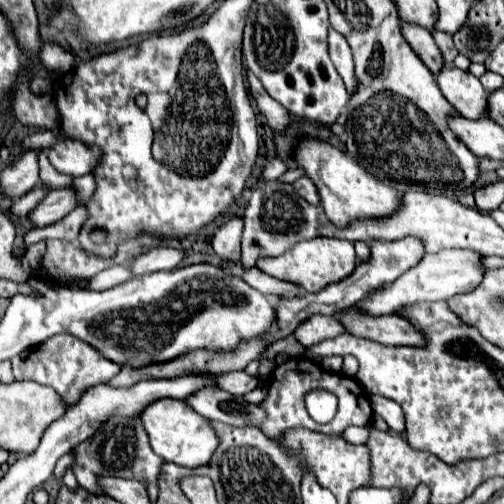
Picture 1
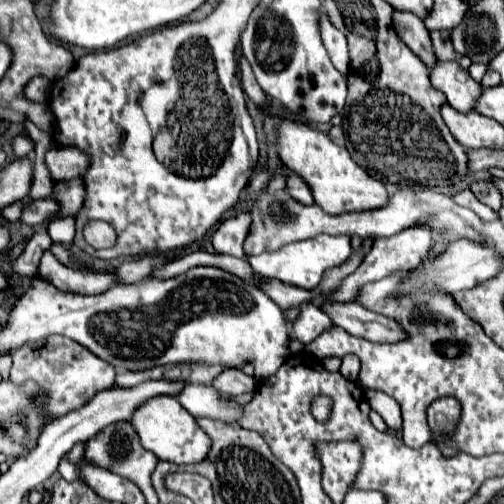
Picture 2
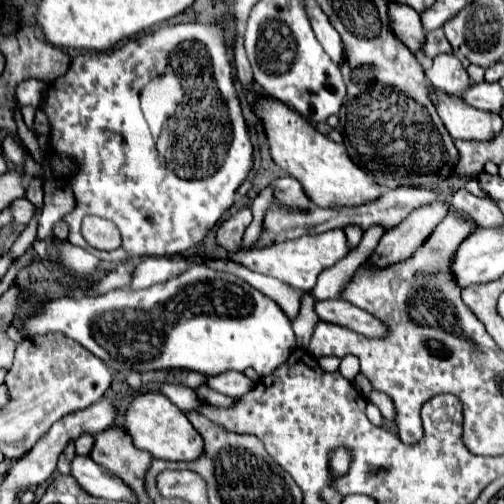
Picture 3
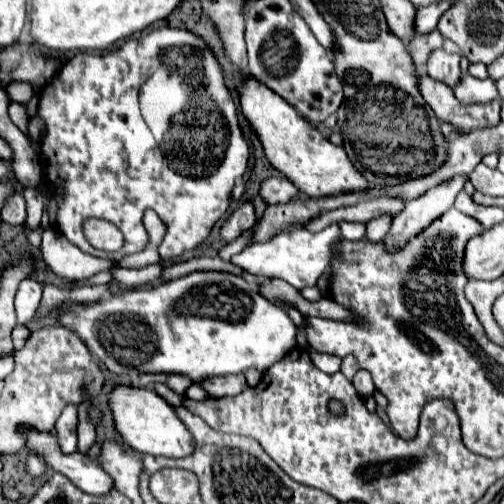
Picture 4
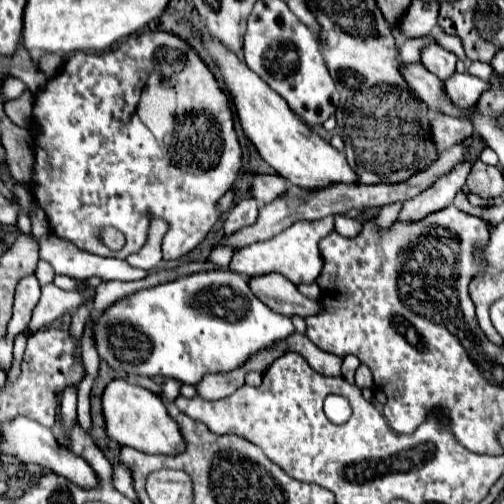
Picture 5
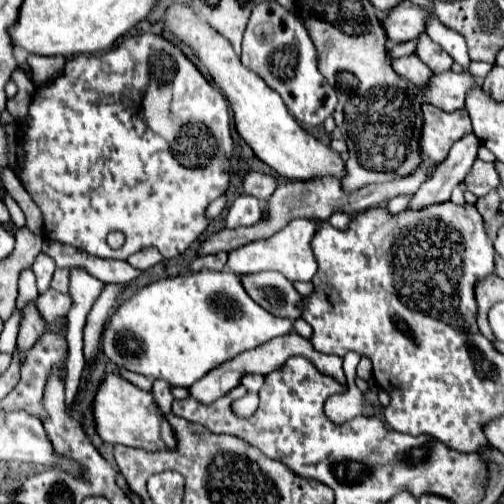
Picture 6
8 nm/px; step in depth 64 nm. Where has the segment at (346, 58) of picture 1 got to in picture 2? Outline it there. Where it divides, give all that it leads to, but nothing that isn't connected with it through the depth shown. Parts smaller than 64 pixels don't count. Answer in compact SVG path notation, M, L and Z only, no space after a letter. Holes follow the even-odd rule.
M326 16L320 18L320 30L322 30L324 46L328 50L328 56L330 56L332 64L336 66L338 72L342 72L344 76L348 76L350 74L350 56L348 56L346 36L340 30L336 30Z

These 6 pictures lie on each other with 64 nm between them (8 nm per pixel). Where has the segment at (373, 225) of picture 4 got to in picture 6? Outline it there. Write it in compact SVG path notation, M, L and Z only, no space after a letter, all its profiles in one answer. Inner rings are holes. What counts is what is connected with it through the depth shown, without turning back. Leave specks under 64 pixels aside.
M396 196L396 200L390 200L388 204L386 204L386 210L390 212L390 214L398 214L398 212L402 212L406 206L408 206L408 200L410 200L412 196Z

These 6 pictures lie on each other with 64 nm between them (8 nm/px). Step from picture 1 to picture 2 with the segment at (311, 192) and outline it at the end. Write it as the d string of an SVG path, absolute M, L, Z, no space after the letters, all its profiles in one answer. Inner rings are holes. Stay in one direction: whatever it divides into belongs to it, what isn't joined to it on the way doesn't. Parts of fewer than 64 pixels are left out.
M292 174L288 176L288 186L286 186L286 192L290 196L296 196L296 200L300 200L302 204L314 204L314 196L310 192L310 186L298 176L298 174Z

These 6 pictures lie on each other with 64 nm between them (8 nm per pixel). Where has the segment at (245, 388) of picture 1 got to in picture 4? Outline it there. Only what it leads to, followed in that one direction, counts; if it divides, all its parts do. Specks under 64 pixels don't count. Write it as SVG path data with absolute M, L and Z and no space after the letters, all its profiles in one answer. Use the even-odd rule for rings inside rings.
M226 374L226 376L214 376L202 382L206 392L214 398L224 398L224 396L236 396L244 388L248 388L248 382L244 374Z

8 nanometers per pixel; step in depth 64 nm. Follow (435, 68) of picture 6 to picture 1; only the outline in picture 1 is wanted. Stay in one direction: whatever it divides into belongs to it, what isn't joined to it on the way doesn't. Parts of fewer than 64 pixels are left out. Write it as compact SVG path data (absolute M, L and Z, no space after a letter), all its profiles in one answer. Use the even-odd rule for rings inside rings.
M444 66L436 76L436 82L448 102L460 112L460 116L470 120L482 118L488 94L476 76L454 66Z

